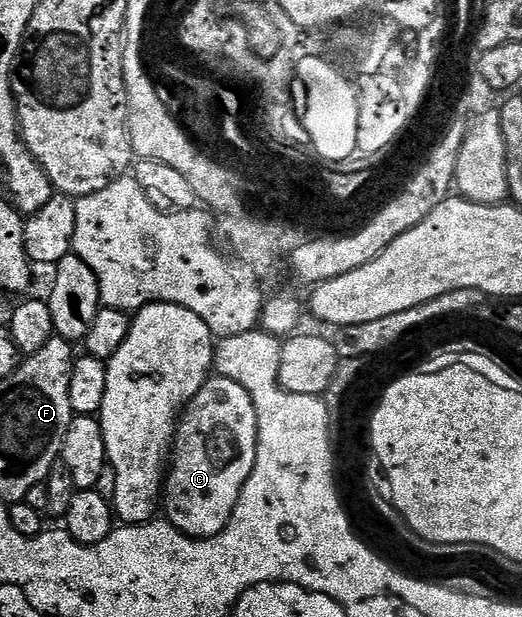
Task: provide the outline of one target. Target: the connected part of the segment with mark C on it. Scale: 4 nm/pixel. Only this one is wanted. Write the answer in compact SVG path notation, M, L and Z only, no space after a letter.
M215 375L207 380L190 399L176 424L172 445L172 463L164 480L165 519L186 536L213 538L219 536L230 523L238 505L242 487L254 469L258 449L258 419L252 398L240 382L226 376Z

